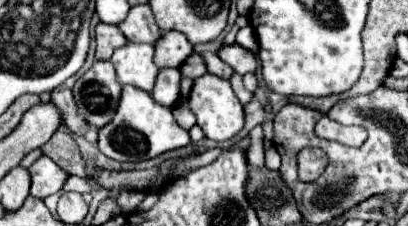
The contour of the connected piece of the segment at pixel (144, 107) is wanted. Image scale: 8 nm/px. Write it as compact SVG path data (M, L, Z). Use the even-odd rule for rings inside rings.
M124 86L114 122L106 124L100 130L100 138L98 138L100 152L118 162L150 160L164 152L170 152L188 144L190 144L190 134L176 124L172 110L154 102L150 94L142 90L134 90L134 86Z

